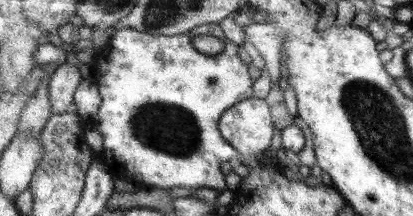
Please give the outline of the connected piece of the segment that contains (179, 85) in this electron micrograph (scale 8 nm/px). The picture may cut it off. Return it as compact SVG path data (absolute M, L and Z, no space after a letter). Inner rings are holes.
M218 23L198 25L187 33L177 35L155 35L128 27L117 29L106 45L96 52L91 63L95 72L93 79L98 85L102 102L97 115L87 120L87 124L97 126L101 131L104 150L99 159L118 175L131 175L135 181L141 181L151 188L228 189L220 165L230 159L242 161L242 155L221 136L218 123L225 110L253 95L253 79L249 76L248 64L239 58L238 49L239 46L223 34ZM195 35L219 37L225 43L225 48L216 55L203 54L193 46ZM155 107L157 111L161 107L161 113L149 111ZM167 107L179 113L167 113Z

